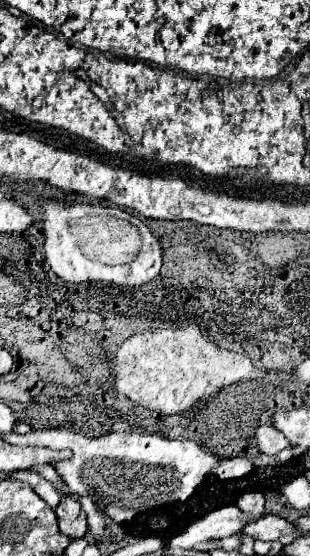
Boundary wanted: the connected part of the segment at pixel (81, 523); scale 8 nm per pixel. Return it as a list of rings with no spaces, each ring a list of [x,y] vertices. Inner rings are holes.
[[[64,496],[54,512],[58,516],[60,532],[66,534],[68,538],[78,540],[78,538],[82,538],[88,532],[86,516],[84,516],[84,510],[80,508],[76,496]]]

